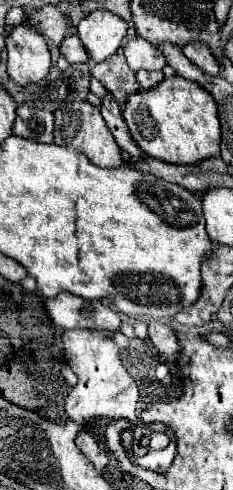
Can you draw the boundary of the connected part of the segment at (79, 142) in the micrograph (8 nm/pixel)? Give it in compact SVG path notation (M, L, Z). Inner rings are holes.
M69 102L67 106L55 110L55 144L73 146L75 150L83 152L93 164L101 168L117 168L123 166L121 150L111 138L111 132L107 126L103 126L103 118L99 114L99 108L89 102Z

